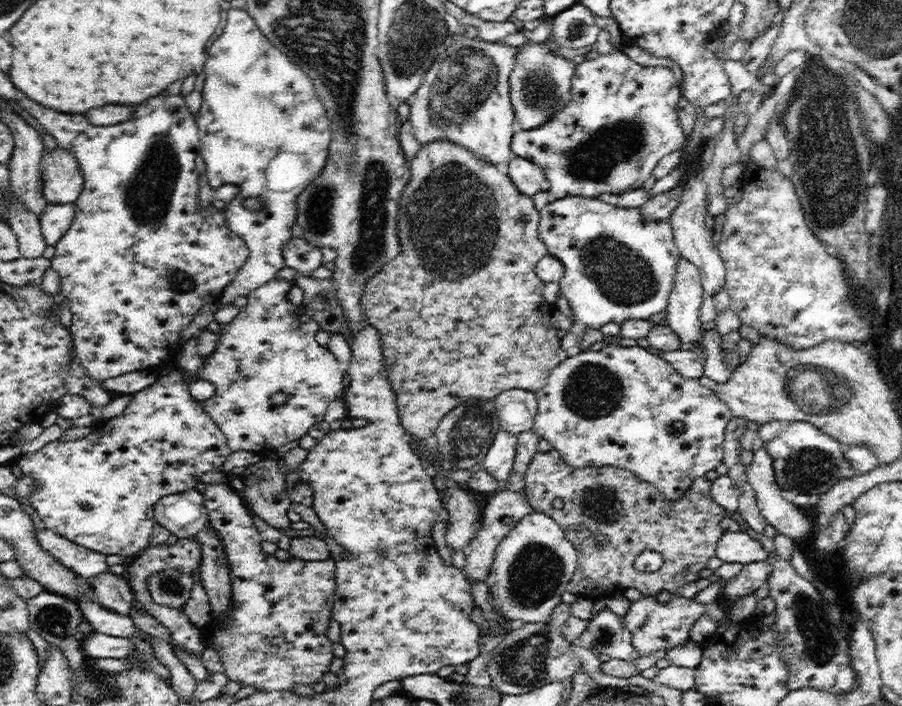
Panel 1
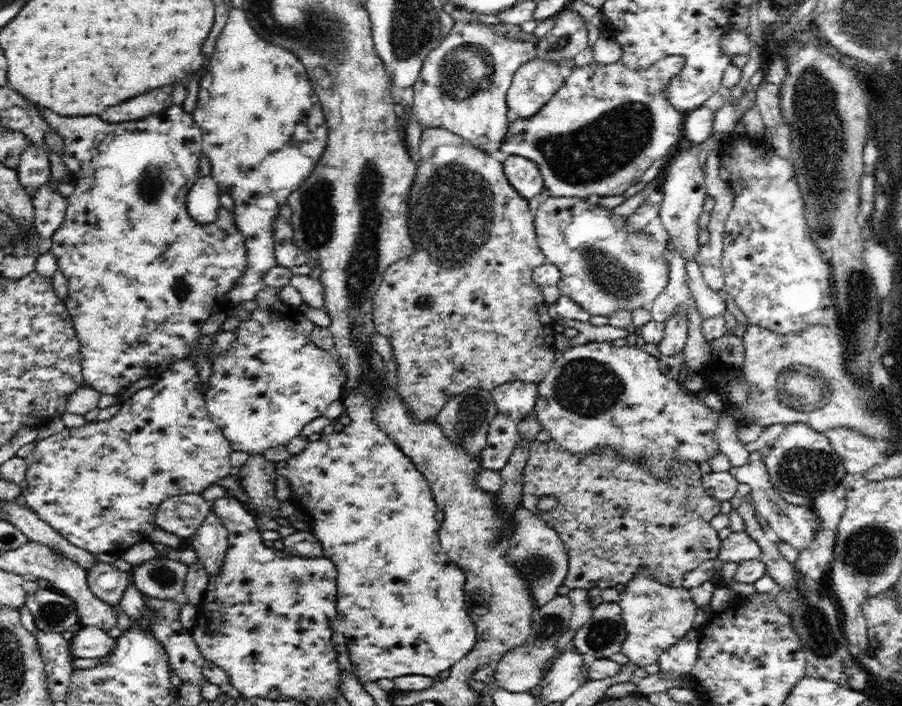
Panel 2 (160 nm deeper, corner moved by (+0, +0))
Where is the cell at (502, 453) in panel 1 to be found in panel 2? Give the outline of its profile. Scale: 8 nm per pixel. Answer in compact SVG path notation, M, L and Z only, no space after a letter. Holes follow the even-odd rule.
M496 416L490 428L487 447L481 454L481 469L500 472L509 464L514 451L520 446L520 441L517 423L504 416Z

